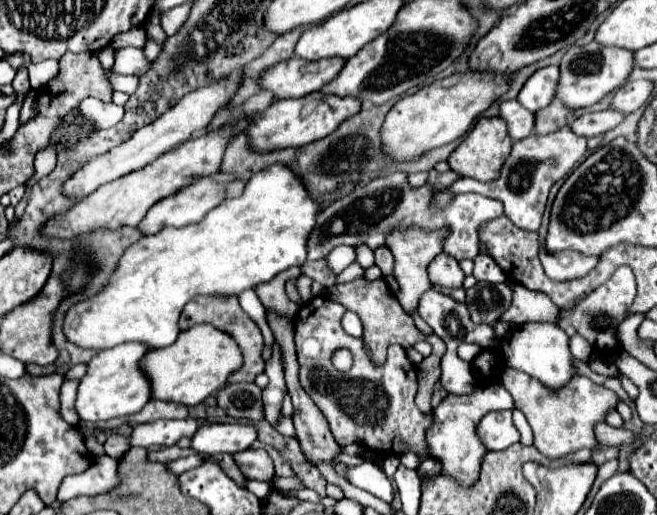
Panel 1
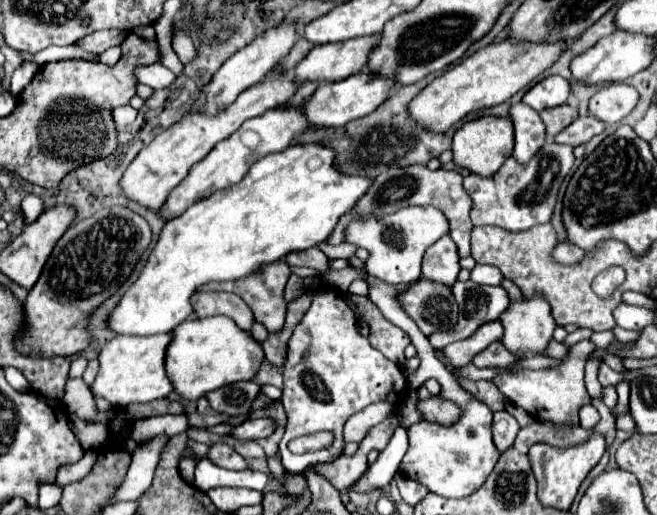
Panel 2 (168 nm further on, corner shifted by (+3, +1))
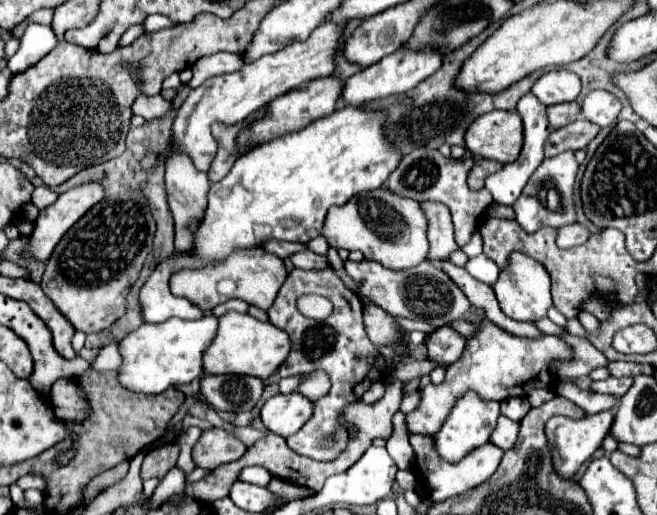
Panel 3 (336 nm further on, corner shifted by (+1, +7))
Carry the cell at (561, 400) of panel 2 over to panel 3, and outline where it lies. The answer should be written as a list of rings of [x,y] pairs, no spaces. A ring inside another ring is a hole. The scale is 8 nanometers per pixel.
[[[482,320],[476,326],[478,326],[478,334],[472,334],[470,340],[466,340],[466,348],[464,348],[462,358],[446,368],[446,380],[438,386],[428,384],[428,386],[422,388],[422,400],[420,400],[418,410],[414,410],[412,414],[406,416],[408,436],[410,434],[428,434],[428,436],[432,436],[442,426],[442,422],[446,420],[446,416],[448,416],[450,408],[454,406],[456,398],[466,390],[476,390],[486,400],[504,400],[504,398],[516,396],[516,394],[522,396],[524,386],[528,382],[532,382],[532,384],[550,384],[550,380],[552,380],[552,372],[550,372],[552,364],[550,362],[552,360],[570,360],[572,358],[570,346],[566,346],[566,342],[562,342],[556,336],[542,334],[540,338],[520,338],[520,336],[514,336],[514,334],[498,328],[496,324],[492,324],[488,320]]]

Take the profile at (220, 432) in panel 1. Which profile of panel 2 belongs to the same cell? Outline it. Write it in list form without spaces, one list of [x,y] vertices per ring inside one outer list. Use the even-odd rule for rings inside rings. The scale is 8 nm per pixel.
[[[256,418],[256,420],[246,420],[242,424],[238,424],[236,428],[232,428],[230,436],[234,440],[240,442],[248,442],[248,440],[258,440],[258,438],[266,438],[270,436],[274,430],[274,424],[266,418]]]

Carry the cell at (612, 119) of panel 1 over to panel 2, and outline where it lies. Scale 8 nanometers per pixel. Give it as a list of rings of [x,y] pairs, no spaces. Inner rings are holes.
[[[584,116],[584,118],[574,120],[568,128],[564,128],[556,136],[556,142],[578,146],[578,144],[588,142],[592,136],[604,132],[604,128],[606,128],[606,124],[600,124],[600,120],[596,120],[594,116]]]

